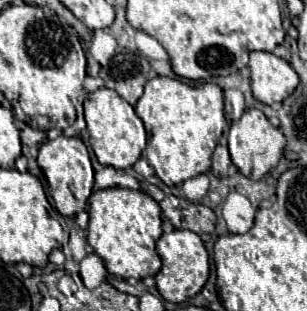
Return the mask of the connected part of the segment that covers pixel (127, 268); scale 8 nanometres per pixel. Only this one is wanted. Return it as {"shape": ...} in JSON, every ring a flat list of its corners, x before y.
{"shape":[[98,189,90,195,88,243,102,257,108,273,122,279,144,279,162,267,156,241,162,235,162,209,146,193,134,189]]}

